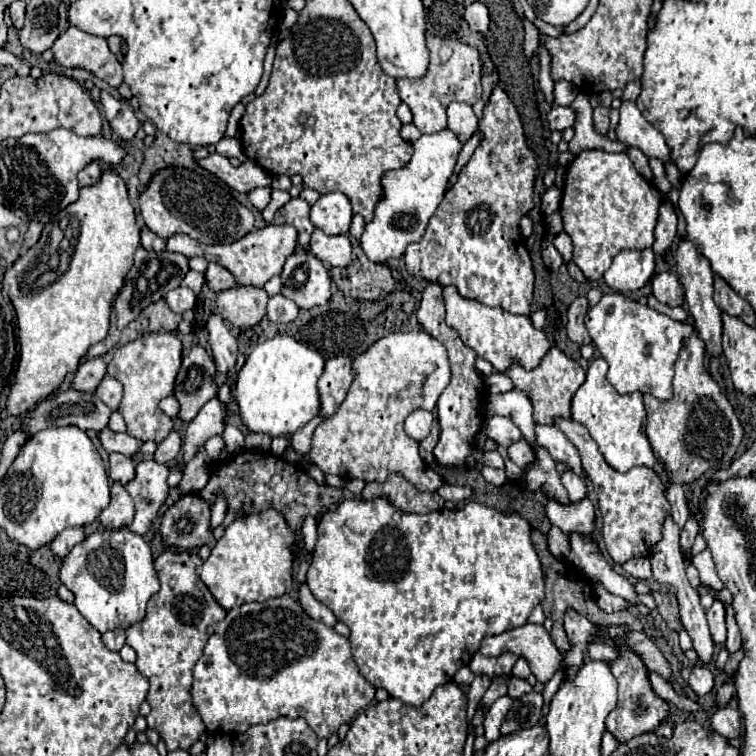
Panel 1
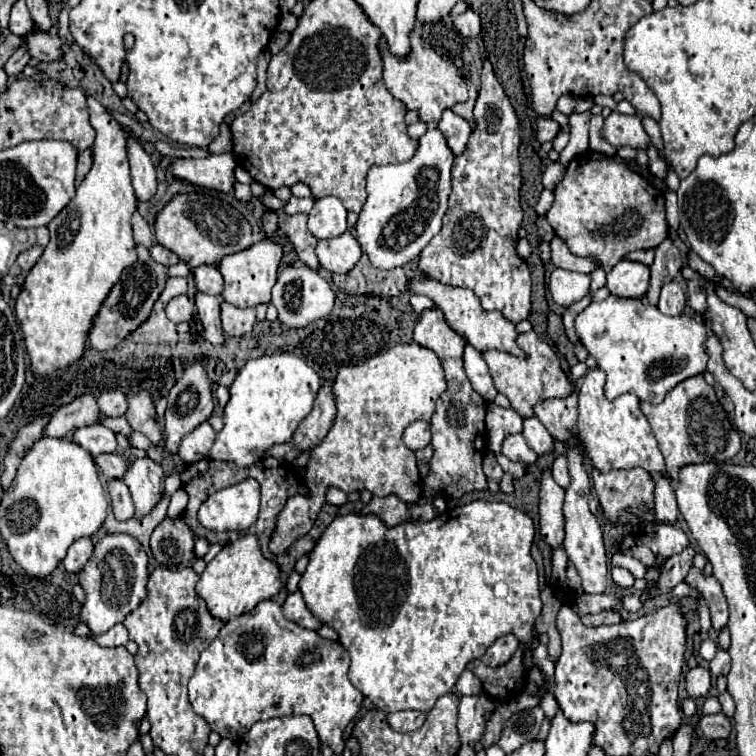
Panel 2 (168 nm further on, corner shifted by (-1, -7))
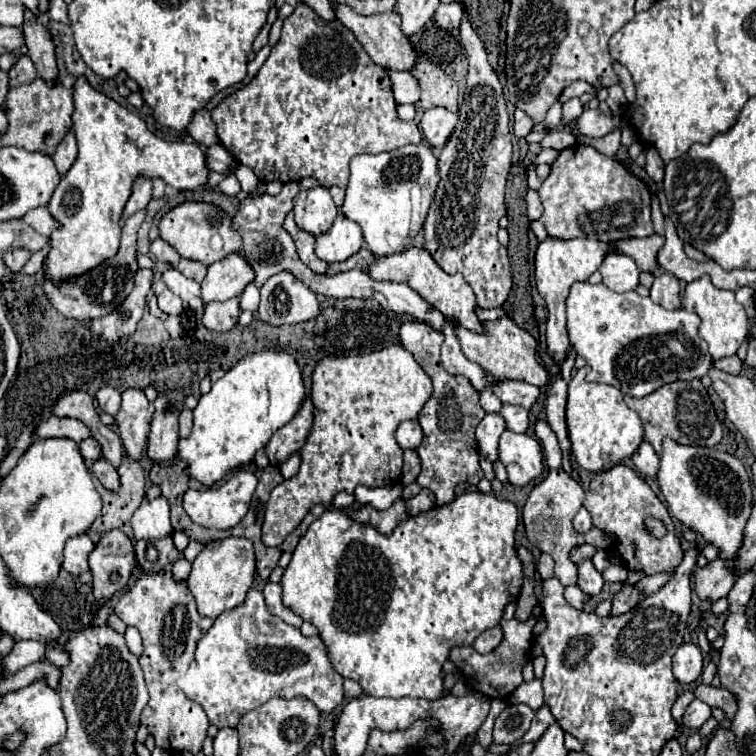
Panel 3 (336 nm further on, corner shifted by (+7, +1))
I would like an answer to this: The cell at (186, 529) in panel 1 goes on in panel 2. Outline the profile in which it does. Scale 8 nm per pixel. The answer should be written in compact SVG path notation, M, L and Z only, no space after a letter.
M163 519L163 523L151 535L151 551L159 565L189 565L195 557L195 539L197 535L179 519Z

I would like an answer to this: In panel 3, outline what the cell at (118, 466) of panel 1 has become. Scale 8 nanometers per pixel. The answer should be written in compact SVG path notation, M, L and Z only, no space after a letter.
M87 437L85 441L81 441L81 443L79 443L79 451L81 451L83 459L89 461L89 463L101 457L101 447L99 447L99 443L97 443L93 437Z

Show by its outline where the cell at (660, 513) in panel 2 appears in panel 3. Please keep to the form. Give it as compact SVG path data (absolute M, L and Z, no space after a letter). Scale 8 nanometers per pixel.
M643 441L637 447L637 451L635 451L635 455L631 455L631 459L633 459L635 467L641 471L641 475L645 475L645 477L655 477L657 475L659 455L655 453L655 449L647 441Z

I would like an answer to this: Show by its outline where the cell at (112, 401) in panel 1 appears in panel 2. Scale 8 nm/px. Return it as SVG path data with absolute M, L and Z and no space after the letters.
M103 391L97 399L97 405L107 417L119 417L127 411L127 401L121 391Z

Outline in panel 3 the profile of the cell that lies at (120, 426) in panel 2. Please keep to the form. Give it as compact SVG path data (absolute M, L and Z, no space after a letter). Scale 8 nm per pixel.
M127 389L123 393L123 403L115 415L121 441L127 449L127 455L139 461L145 453L147 433L153 417L153 403L147 401L141 389Z

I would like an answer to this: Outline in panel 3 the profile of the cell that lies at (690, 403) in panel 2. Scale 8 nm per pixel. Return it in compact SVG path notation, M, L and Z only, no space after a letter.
M699 379L675 381L669 385L663 385L661 389L653 391L651 395L645 395L641 399L627 395L625 403L633 411L639 413L643 427L645 427L645 439L653 445L653 449L657 453L661 453L661 441L665 437L671 437L673 441L683 443L683 445L699 445L699 447L713 447L723 437L721 423L713 411L707 389L701 385Z

